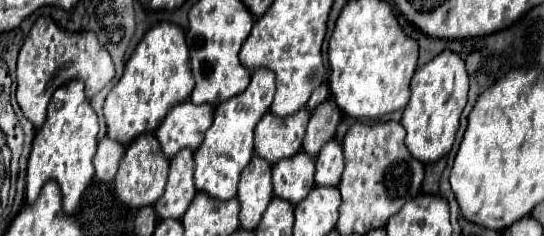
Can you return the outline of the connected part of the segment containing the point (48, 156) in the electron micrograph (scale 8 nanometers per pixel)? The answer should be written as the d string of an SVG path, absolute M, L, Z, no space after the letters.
M71 80L65 86L57 88L47 108L47 120L41 126L41 130L37 130L33 140L27 166L27 188L25 188L27 204L35 202L41 186L47 180L55 180L63 192L63 210L67 214L75 212L83 190L93 180L93 156L97 150L98 131L98 117L89 104L89 98L83 92L83 82Z

